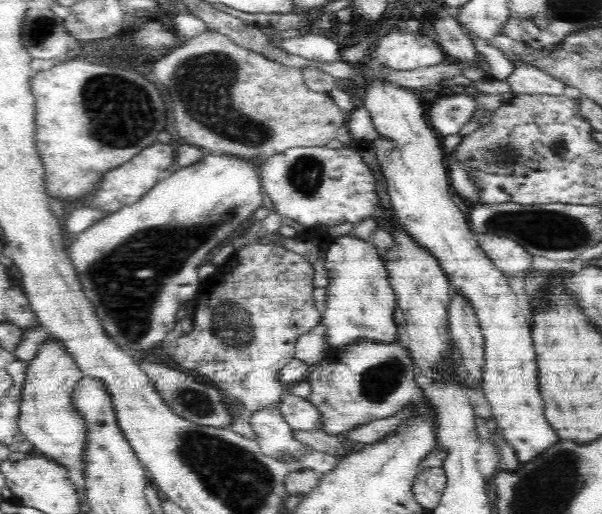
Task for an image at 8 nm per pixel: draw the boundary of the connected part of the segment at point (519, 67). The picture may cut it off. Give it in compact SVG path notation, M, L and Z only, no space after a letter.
M520 61L513 64L514 70L506 80L514 93L558 96L569 92L567 84L548 73Z

